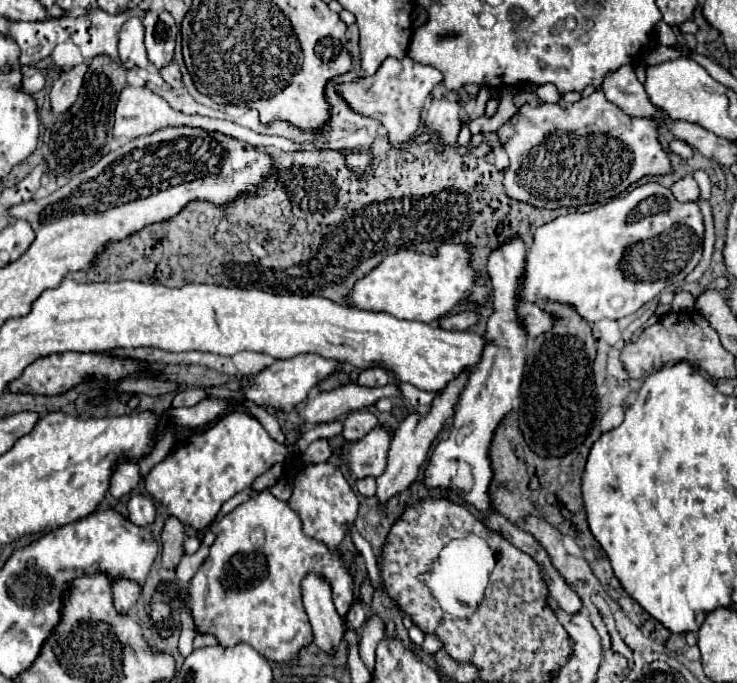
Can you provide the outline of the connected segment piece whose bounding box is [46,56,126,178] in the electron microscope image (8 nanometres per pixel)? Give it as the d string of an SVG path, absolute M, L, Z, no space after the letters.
M96 56L92 60L76 104L64 116L58 116L52 128L46 150L46 162L52 176L78 176L112 150L112 116L124 86L126 70L118 62L110 56Z

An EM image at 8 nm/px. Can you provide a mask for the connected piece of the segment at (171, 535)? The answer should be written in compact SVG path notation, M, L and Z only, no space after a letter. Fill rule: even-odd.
M170 516L164 524L162 530L162 566L164 568L176 568L182 554L184 554L184 526L180 520L176 520L174 516Z

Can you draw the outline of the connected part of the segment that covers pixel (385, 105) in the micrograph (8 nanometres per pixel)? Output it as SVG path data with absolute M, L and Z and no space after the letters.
M404 56L402 60L386 58L374 76L358 78L350 84L336 84L334 90L344 98L352 112L380 120L382 126L388 130L390 142L396 148L404 148L416 134L424 102L438 82L442 82L442 72L438 68L418 64Z

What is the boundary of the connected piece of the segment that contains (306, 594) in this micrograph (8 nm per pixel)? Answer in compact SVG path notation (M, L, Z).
M314 572L302 578L302 604L314 630L314 642L322 652L332 654L340 644L344 624L332 602L330 582Z

